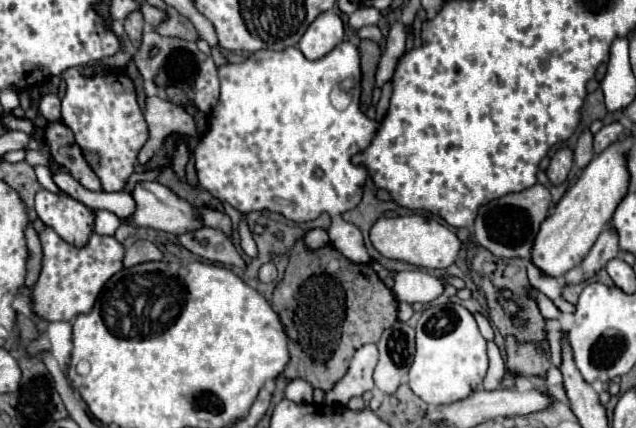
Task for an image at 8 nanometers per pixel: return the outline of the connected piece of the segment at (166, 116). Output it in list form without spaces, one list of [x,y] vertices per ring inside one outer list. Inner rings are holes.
[[[146,97],[144,119],[148,123],[150,135],[148,135],[148,141],[144,143],[144,147],[138,151],[138,161],[142,165],[162,147],[162,141],[170,133],[178,133],[178,135],[194,135],[196,133],[196,125],[194,125],[192,117],[186,113],[186,109],[168,99]]]

